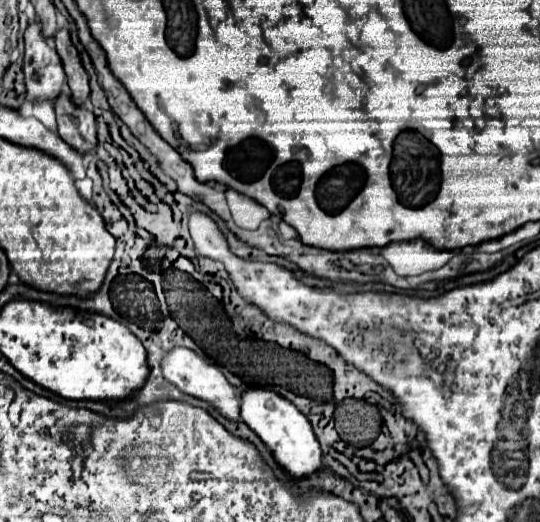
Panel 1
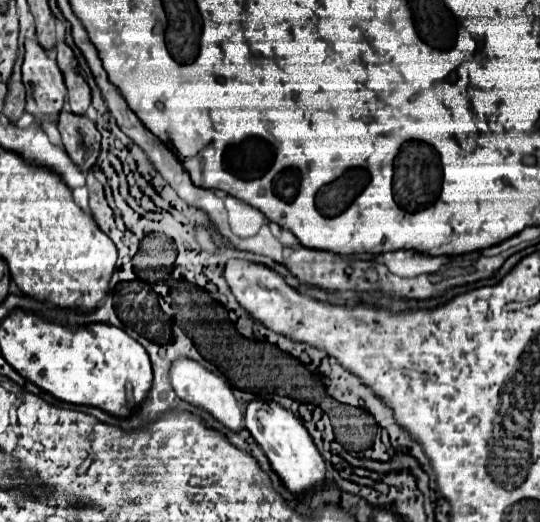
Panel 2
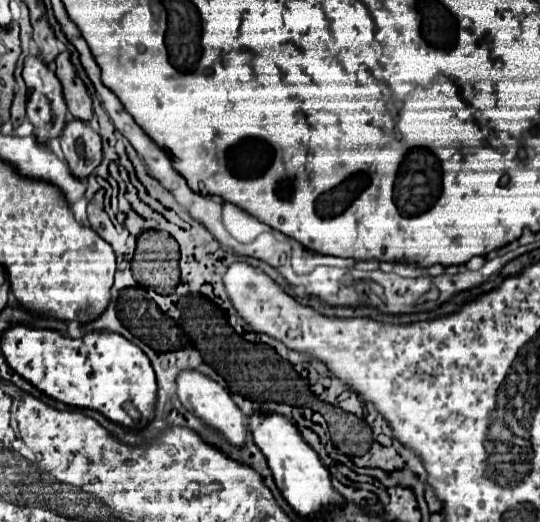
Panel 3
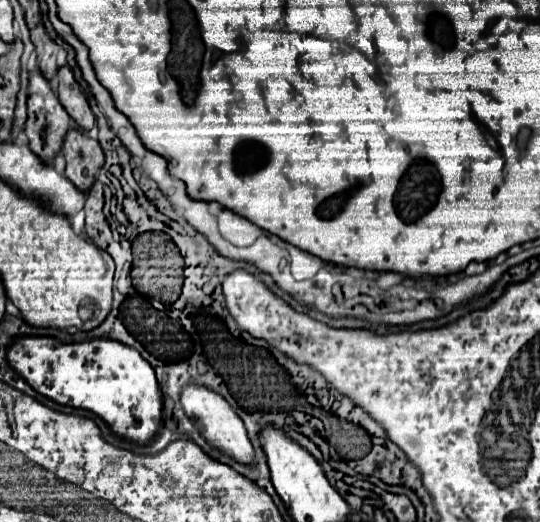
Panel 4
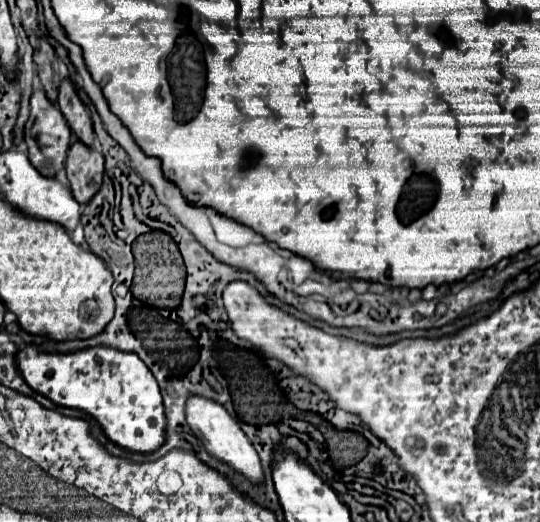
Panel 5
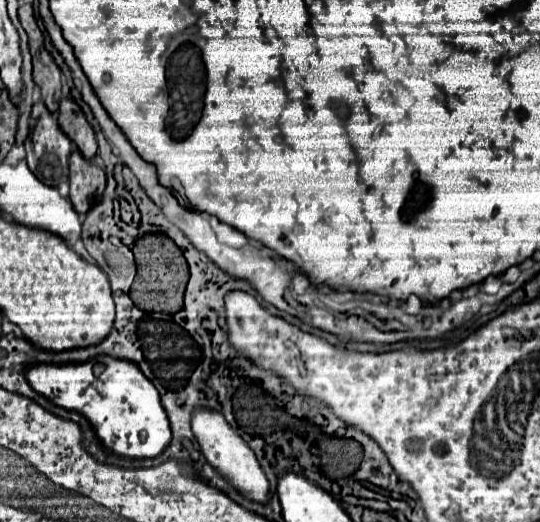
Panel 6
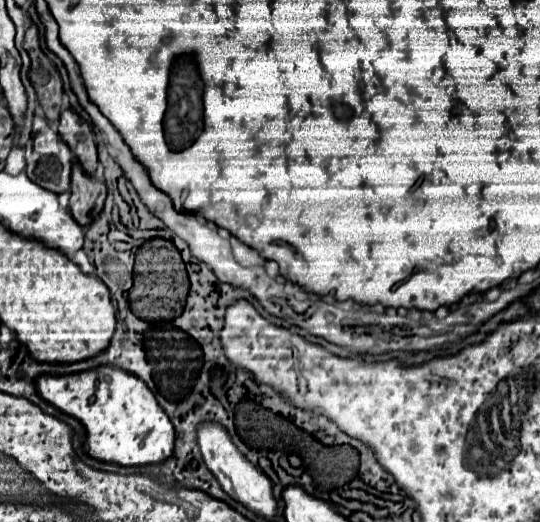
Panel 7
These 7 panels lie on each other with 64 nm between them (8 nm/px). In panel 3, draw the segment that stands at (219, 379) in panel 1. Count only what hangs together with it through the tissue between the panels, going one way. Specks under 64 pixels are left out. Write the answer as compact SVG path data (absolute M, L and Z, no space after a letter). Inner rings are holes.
M180 370L180 374L176 376L176 394L188 410L192 410L206 424L214 426L218 432L222 432L230 444L236 444L236 446L244 444L244 436L246 436L244 414L234 404L228 390L222 388L216 380L212 380L210 376L202 374L202 372L196 372L196 370Z

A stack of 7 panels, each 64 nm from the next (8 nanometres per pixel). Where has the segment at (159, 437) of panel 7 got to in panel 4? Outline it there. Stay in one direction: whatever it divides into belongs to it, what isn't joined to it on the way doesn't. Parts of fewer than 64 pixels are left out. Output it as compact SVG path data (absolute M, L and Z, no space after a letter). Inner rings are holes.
M18 336L8 346L8 364L42 396L48 396L50 400L72 406L72 408L84 408L94 414L98 414L102 420L106 420L110 426L114 426L114 434L134 440L138 444L146 444L152 440L152 436L158 432L158 424L162 420L162 398L156 384L156 374L152 366L142 358L142 354L136 348L130 348L118 340L112 338L92 338L84 342L72 342L64 344L50 336Z

